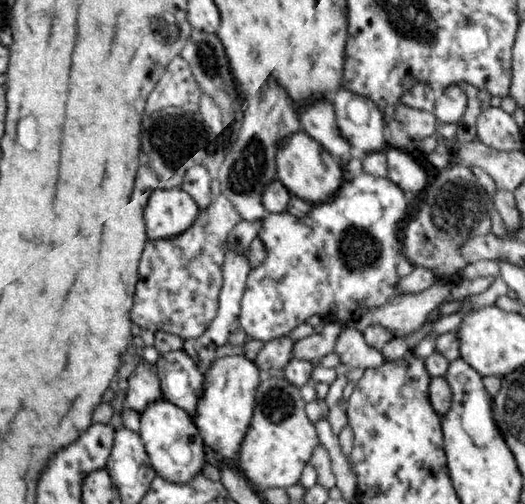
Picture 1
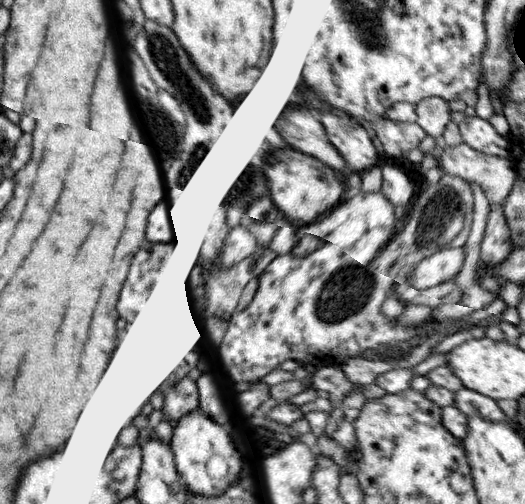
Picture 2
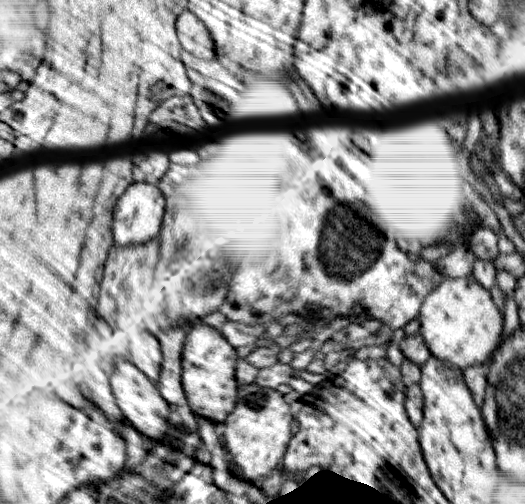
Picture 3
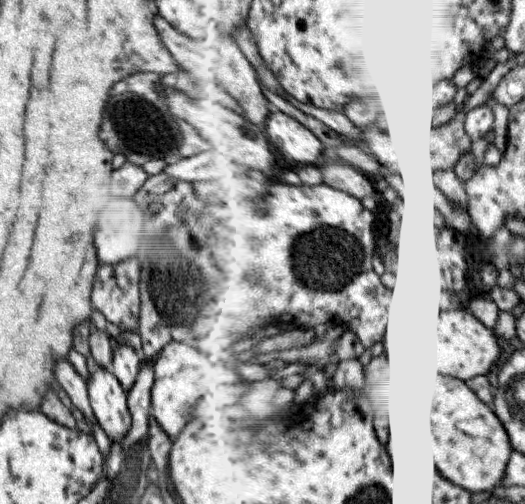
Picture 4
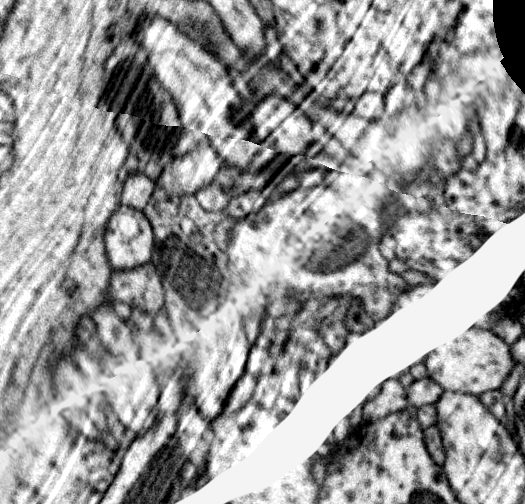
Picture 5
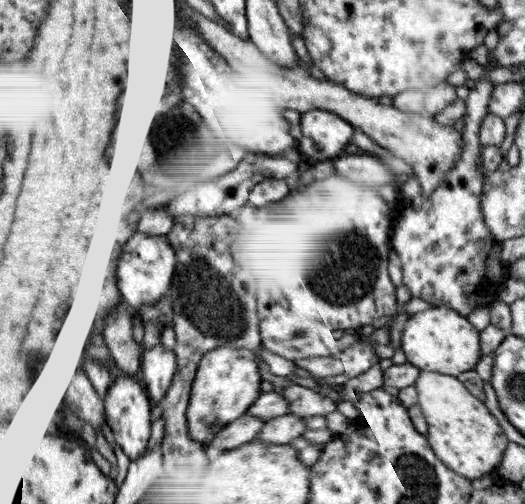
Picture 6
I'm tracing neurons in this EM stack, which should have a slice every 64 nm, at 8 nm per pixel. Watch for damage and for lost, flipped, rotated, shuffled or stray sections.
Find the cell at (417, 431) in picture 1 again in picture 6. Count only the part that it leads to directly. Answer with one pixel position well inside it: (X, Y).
(382, 468)

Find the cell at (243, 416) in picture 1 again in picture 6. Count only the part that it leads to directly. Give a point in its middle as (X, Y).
(224, 390)

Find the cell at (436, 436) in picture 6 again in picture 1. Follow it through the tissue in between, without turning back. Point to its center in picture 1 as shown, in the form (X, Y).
(484, 474)

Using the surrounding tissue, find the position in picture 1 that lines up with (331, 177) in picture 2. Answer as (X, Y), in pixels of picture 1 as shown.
(327, 158)

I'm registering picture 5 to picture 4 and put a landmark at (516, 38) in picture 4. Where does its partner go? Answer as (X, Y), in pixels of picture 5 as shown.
(470, 35)

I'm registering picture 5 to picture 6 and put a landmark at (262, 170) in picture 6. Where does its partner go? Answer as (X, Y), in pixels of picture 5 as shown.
(236, 181)

